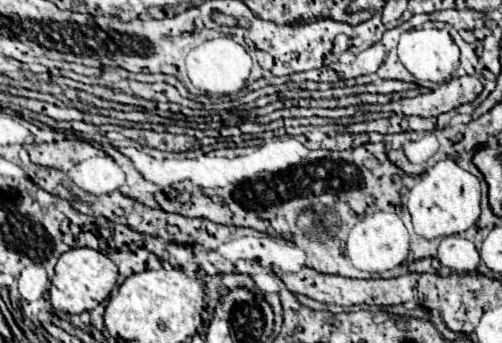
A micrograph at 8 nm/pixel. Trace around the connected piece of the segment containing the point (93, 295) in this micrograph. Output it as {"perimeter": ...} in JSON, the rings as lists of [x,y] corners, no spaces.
{"perimeter":[[[74,247],[66,251],[56,263],[56,275],[51,279],[50,302],[54,309],[66,313],[82,313],[92,311],[98,303],[102,303],[116,285],[118,267],[100,251],[88,247]]]}

